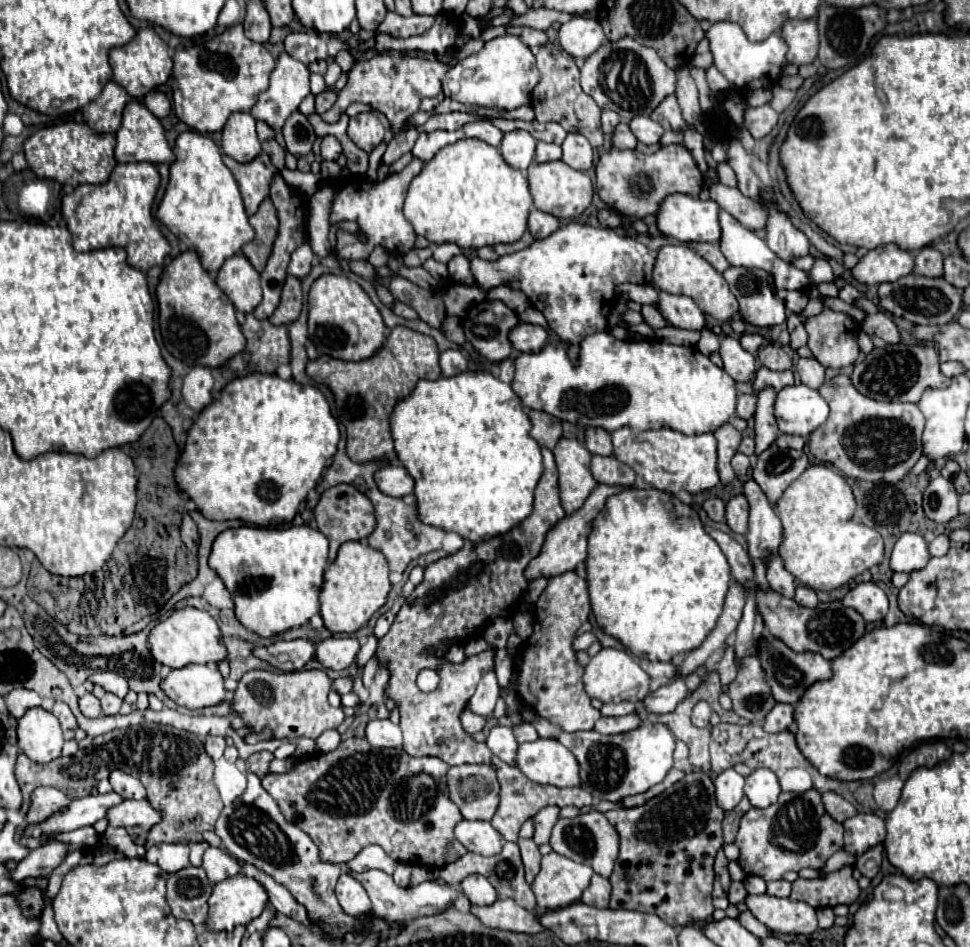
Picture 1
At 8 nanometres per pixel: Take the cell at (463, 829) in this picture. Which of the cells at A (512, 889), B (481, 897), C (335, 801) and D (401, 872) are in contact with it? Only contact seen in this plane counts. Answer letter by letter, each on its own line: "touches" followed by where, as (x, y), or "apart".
A: touches (487, 855)
B: apart
C: touches (457, 838)
D: apart

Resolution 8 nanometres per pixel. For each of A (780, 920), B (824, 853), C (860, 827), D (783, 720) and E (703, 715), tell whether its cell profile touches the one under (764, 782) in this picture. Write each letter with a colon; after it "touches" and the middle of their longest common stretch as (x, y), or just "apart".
A: apart
B: touches (767, 806)
C: apart
D: apart
E: apart

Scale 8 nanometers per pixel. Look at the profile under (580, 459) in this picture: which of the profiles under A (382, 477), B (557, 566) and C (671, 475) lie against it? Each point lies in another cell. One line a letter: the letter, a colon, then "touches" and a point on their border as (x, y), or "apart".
A: apart
B: touches (584, 501)
C: apart

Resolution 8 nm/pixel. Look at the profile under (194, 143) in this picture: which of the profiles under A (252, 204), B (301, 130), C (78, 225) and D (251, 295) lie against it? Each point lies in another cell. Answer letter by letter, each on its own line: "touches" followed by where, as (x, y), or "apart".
A: touches (237, 185)
B: apart
C: touches (155, 218)
D: touches (225, 260)

